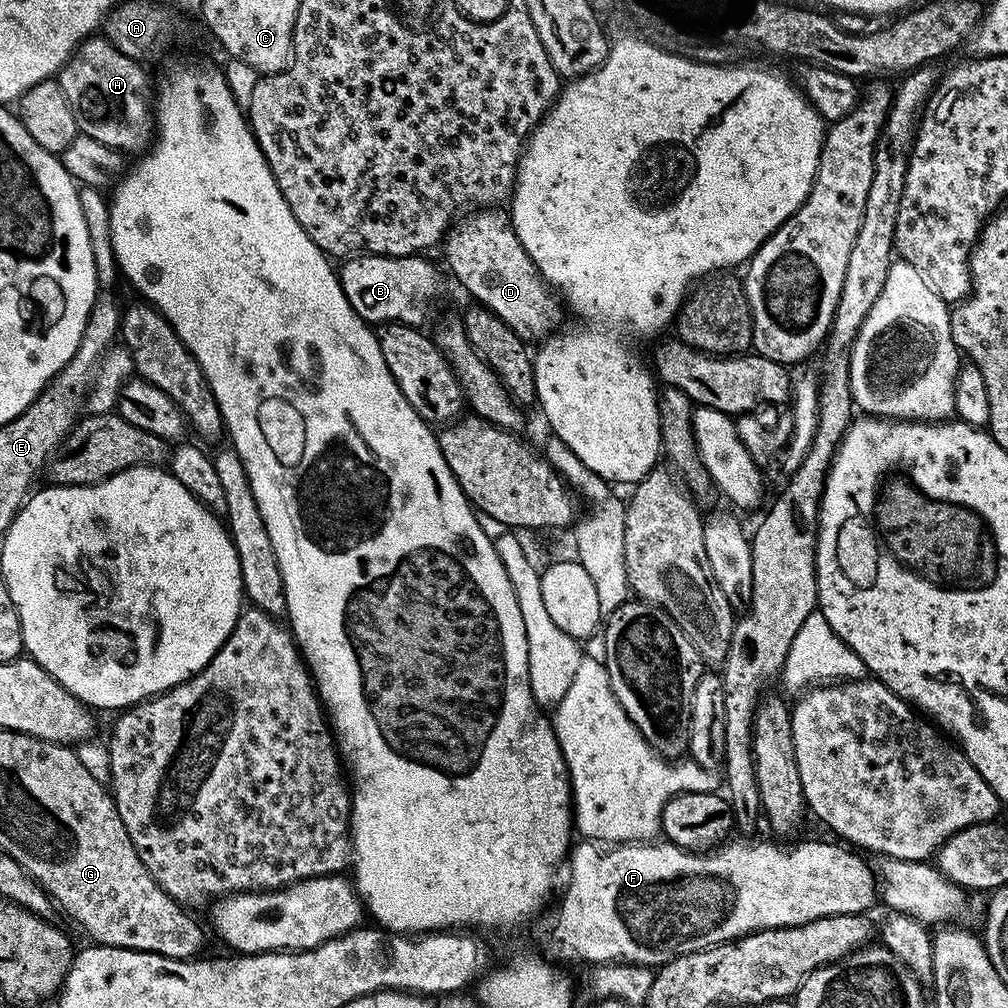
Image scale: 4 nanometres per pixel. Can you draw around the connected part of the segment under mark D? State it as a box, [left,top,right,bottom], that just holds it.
[442,206,566,342]

